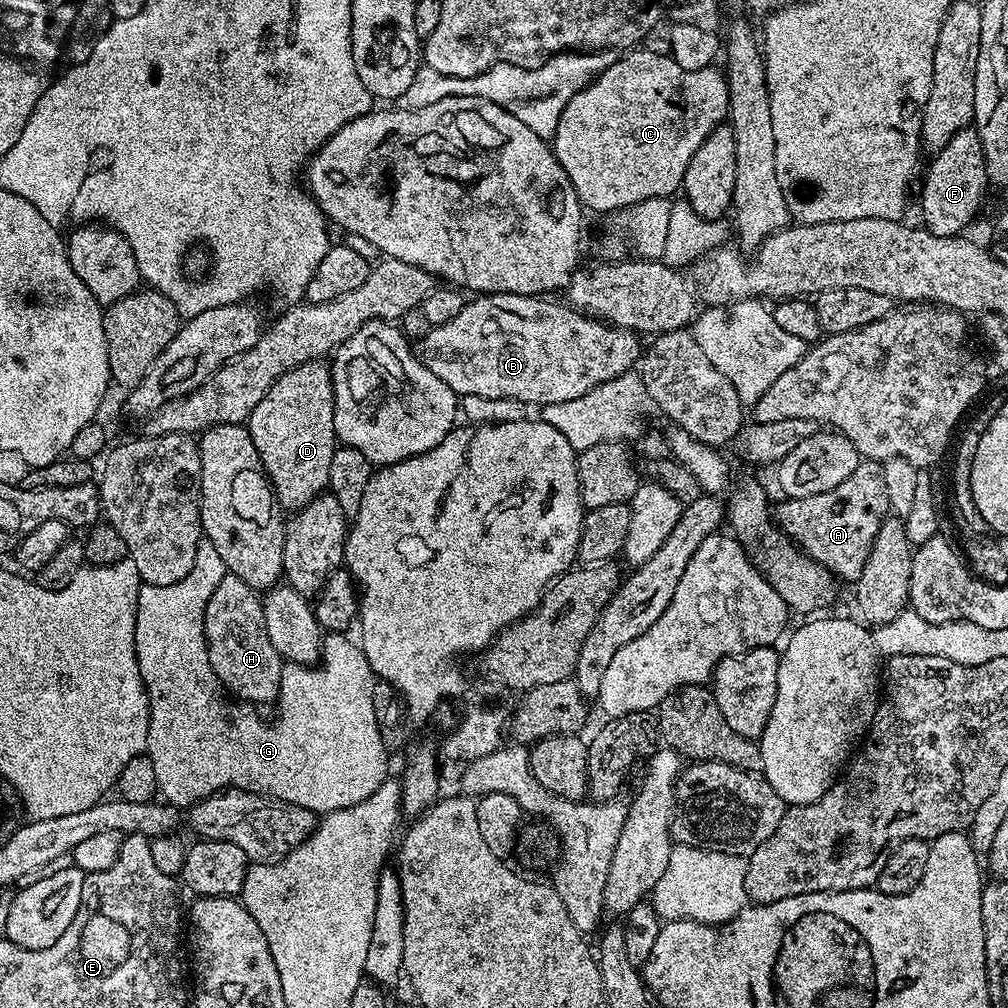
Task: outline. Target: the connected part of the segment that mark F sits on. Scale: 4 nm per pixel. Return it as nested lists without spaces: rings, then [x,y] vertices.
[[[975,127],[958,130],[958,134],[954,134],[954,138],[950,138],[950,142],[946,142],[946,146],[942,146],[931,159],[924,176],[924,189],[920,192],[923,227],[935,236],[961,235],[964,227],[975,218],[984,200],[984,187],[990,184],[982,138],[978,138]]]

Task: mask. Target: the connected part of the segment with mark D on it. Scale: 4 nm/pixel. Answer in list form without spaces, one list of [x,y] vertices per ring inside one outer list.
[[[311,360],[282,374],[266,398],[254,406],[246,427],[281,509],[295,510],[309,504],[327,489],[330,461],[338,447],[331,367],[324,360]]]

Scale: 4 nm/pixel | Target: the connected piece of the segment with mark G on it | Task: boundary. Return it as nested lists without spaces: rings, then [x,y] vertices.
[[[204,538],[198,546],[194,570],[190,570],[182,582],[174,582],[174,586],[150,586],[145,583],[140,586],[134,642],[138,670],[150,702],[146,754],[150,762],[154,762],[159,795],[167,803],[187,810],[215,792],[222,792],[225,788],[242,788],[265,798],[281,800],[284,804],[302,806],[317,814],[337,812],[370,798],[370,794],[374,794],[374,790],[389,779],[389,749],[382,742],[374,714],[378,678],[372,673],[370,662],[366,662],[366,654],[359,643],[355,639],[352,641],[351,635],[330,632],[323,637],[319,664],[285,663],[280,697],[274,705],[276,721],[267,724],[253,705],[229,699],[224,685],[214,674],[214,666],[210,666],[204,611],[214,586],[222,582],[225,574],[218,550],[214,550],[212,543]]]

